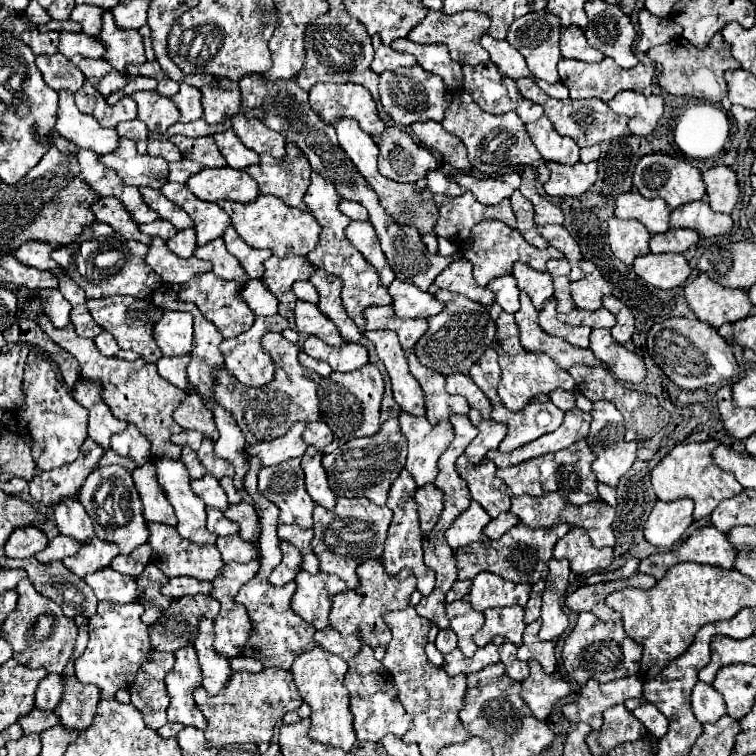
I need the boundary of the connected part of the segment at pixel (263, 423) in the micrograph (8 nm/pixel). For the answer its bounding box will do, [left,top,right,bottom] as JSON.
[214,333,322,445]

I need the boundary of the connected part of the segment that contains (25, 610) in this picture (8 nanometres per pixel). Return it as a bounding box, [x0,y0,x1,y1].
[2,579,78,675]

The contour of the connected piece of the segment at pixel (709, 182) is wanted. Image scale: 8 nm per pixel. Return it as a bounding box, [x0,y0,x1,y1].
[702,165,740,213]

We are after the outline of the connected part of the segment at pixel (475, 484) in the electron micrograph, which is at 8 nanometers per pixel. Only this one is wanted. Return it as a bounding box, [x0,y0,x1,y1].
[456,455,512,519]

